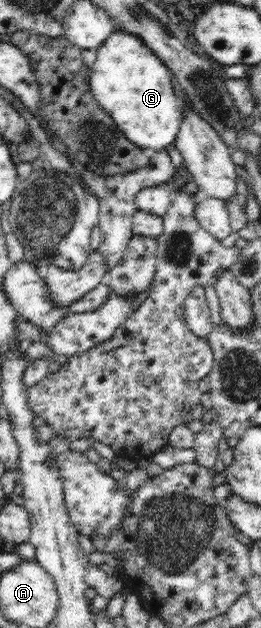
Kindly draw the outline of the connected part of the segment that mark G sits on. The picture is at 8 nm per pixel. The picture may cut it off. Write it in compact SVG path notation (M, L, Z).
M116 29L96 49L96 62L90 70L89 86L96 103L115 121L117 128L129 142L143 149L163 150L168 144L175 142L183 120L184 102L176 96L172 79L169 69L139 36Z

